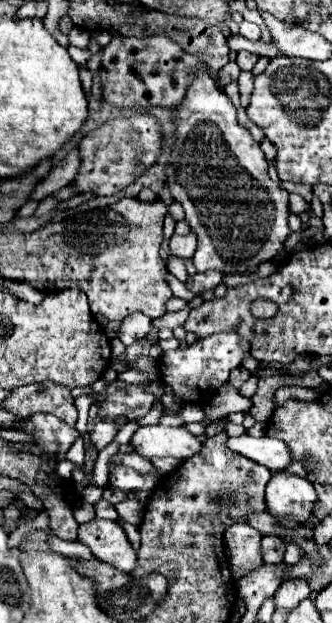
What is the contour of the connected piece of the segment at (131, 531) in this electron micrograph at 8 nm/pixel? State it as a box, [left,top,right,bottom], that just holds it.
[116,518,140,550]

